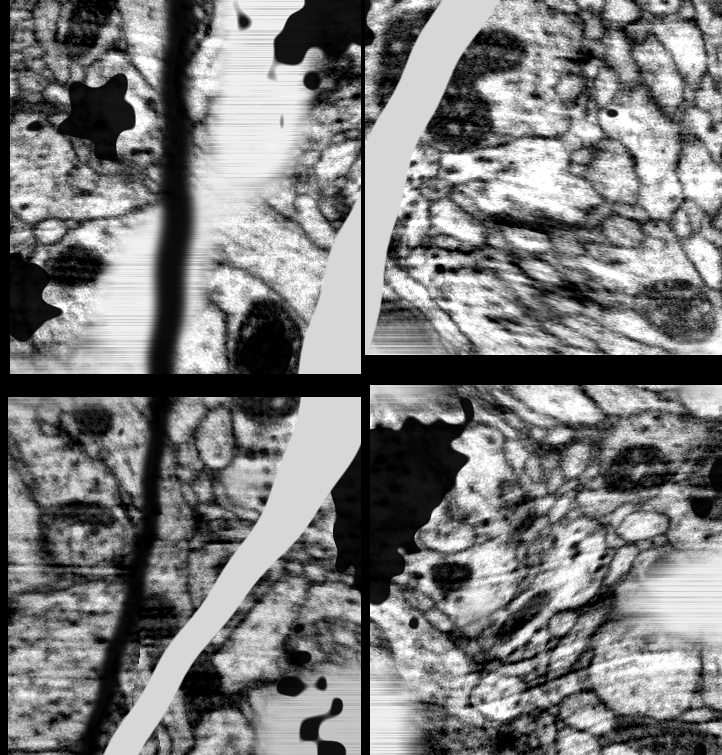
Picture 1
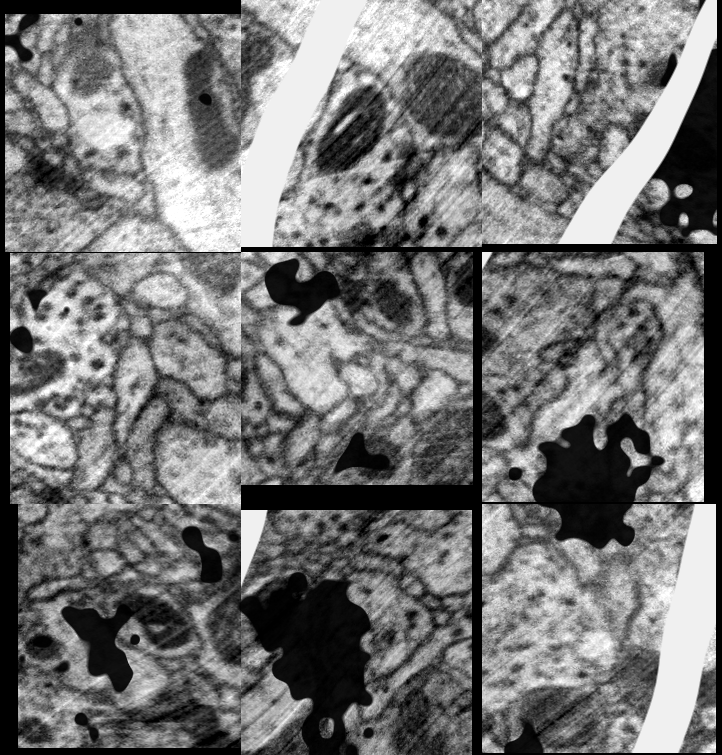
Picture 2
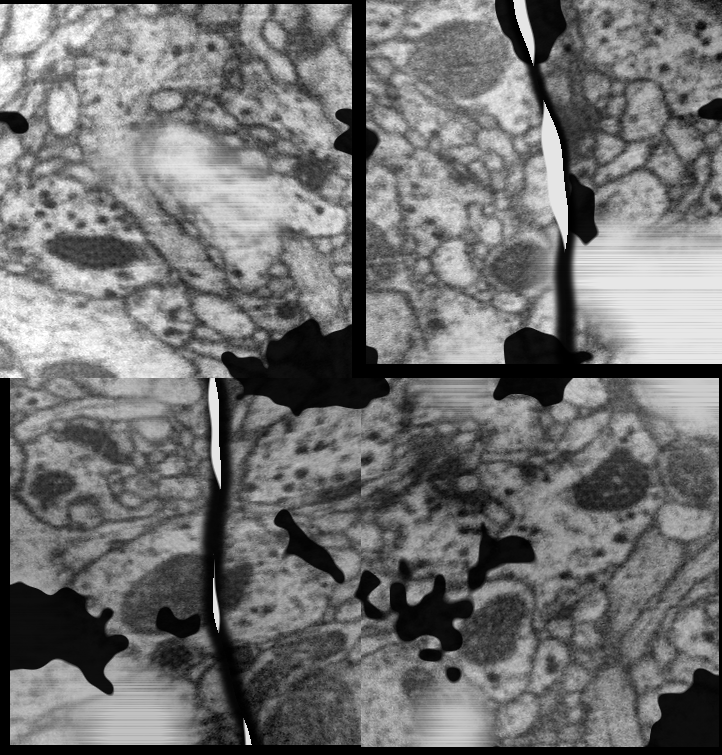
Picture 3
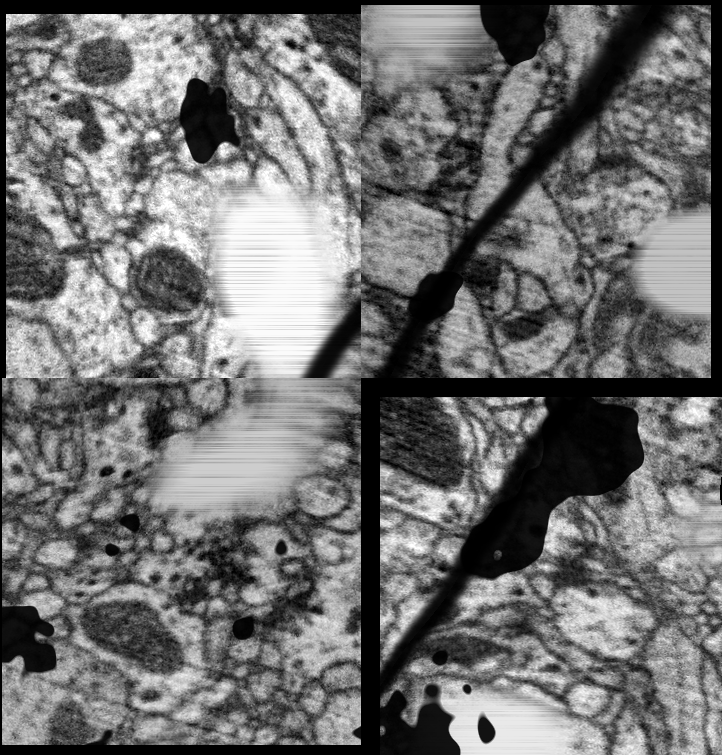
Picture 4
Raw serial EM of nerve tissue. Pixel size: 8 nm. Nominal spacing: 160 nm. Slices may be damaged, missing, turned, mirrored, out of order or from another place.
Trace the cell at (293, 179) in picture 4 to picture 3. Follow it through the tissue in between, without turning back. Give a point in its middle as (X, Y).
(664, 162)

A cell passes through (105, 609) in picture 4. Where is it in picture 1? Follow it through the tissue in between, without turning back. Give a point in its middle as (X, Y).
(496, 696)

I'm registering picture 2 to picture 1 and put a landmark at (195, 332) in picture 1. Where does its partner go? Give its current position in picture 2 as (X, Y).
(250, 120)

